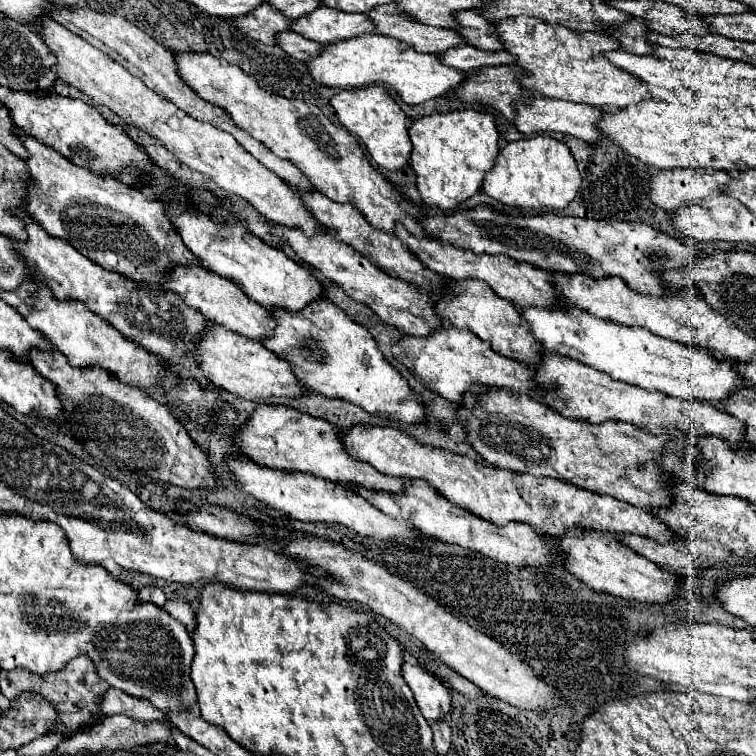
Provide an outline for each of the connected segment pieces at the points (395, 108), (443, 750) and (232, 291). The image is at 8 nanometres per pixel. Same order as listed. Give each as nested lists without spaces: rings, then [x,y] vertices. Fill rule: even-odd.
[[[370,85],[370,87],[358,87],[358,89],[344,89],[344,91],[336,93],[330,99],[330,103],[336,111],[340,125],[350,135],[354,135],[362,141],[362,145],[366,147],[370,157],[380,167],[386,167],[388,171],[396,171],[396,169],[408,165],[410,153],[412,153],[412,143],[410,143],[408,125],[406,125],[408,117],[400,109],[400,105],[392,99],[390,91],[386,87]]]
[[[436,721],[432,723],[434,731],[434,751],[436,755],[446,755],[450,749],[450,727],[446,721]]]
[[[184,265],[182,269],[174,269],[168,275],[168,281],[164,281],[162,285],[164,285],[164,289],[178,293],[184,299],[186,305],[200,311],[206,319],[210,319],[214,323],[220,323],[226,329],[230,329],[234,333],[240,333],[244,337],[260,341],[262,337],[268,337],[274,329],[274,321],[270,319],[270,313],[268,313],[266,307],[248,299],[236,283],[226,281],[224,277],[220,277],[216,273],[212,273],[208,269],[202,269],[200,265]]]

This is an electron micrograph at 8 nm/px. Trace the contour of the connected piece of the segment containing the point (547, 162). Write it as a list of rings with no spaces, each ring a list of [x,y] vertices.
[[[534,135],[508,143],[500,151],[496,165],[486,173],[482,183],[482,191],[486,195],[526,213],[548,213],[564,209],[576,197],[578,189],[580,171],[572,157],[572,151],[568,149],[568,145],[548,135]]]

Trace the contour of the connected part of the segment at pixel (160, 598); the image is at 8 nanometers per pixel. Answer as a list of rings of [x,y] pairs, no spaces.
[[[142,587],[138,593],[138,601],[150,601],[150,603],[162,607],[166,597],[164,597],[164,591],[160,587]]]

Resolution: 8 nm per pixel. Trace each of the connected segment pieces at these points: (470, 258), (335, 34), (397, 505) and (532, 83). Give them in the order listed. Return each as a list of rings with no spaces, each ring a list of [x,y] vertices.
[[[396,225],[394,235],[400,241],[404,241],[404,245],[408,245],[408,249],[412,249],[412,253],[416,253],[420,257],[420,261],[424,261],[424,265],[428,265],[428,269],[440,273],[442,277],[448,277],[448,279],[454,279],[454,281],[482,279],[490,285],[490,289],[498,297],[508,299],[508,301],[516,303],[518,307],[526,307],[526,305],[550,307],[558,301],[558,293],[550,285],[548,273],[540,271],[538,267],[532,267],[528,263],[520,263],[520,261],[516,261],[512,257],[506,257],[506,255],[476,255],[472,251],[456,249],[454,245],[444,245],[442,241],[438,241],[434,237],[418,239],[418,237],[412,237],[402,225]]]
[[[320,7],[308,17],[300,17],[294,21],[292,31],[318,41],[318,43],[336,43],[342,39],[352,39],[364,33],[372,33],[372,19],[364,17],[364,13],[346,13],[338,9]]]
[[[402,479],[402,481],[404,481],[404,493],[376,493],[374,489],[372,491],[360,489],[360,485],[348,485],[348,483],[344,483],[344,487],[352,489],[354,493],[356,491],[362,493],[382,513],[396,517],[396,519],[412,521],[414,529],[418,529],[426,537],[434,537],[444,543],[456,543],[460,547],[474,549],[510,567],[518,567],[518,569],[538,567],[538,565],[546,565],[554,561],[550,557],[552,543],[546,537],[542,537],[536,529],[532,529],[530,525],[520,525],[518,521],[510,521],[504,527],[492,525],[492,521],[478,517],[470,509],[462,509],[450,503],[442,493],[436,493],[436,489],[432,489],[426,481],[408,481],[408,479]]]
[[[516,17],[496,23],[500,39],[506,51],[516,55],[518,67],[522,67],[528,77],[522,77],[526,89],[534,89],[546,97],[588,103],[602,109],[622,109],[624,105],[638,105],[648,99],[650,93],[640,85],[638,77],[624,73],[624,69],[612,65],[604,53],[620,49],[620,41],[604,33],[572,33],[560,25],[548,25],[534,17]]]

